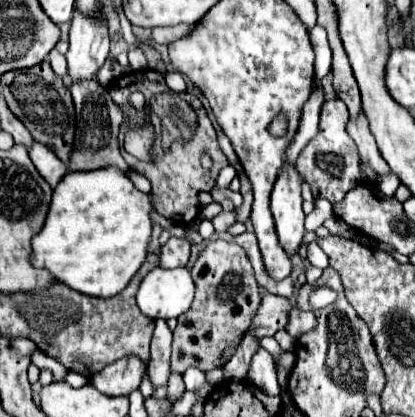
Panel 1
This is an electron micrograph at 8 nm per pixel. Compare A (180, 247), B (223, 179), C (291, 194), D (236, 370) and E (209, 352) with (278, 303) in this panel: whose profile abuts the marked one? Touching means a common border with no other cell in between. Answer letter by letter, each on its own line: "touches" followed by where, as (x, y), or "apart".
A: apart
B: apart
C: apart
D: touches (253, 335)
E: touches (255, 312)

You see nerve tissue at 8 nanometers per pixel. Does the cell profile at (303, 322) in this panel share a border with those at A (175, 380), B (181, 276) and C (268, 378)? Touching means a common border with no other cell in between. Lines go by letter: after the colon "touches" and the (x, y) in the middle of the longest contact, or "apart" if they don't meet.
A: apart
B: apart
C: apart

